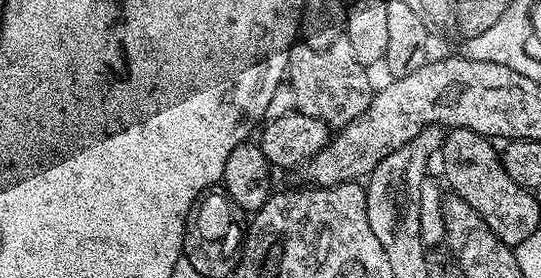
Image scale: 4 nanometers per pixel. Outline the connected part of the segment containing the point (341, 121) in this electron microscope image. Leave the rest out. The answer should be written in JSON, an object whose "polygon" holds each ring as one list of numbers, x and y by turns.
{"polygon":[[341,36,333,47,321,51,313,51,313,47,302,43,295,44,289,51,286,80,293,87,293,95,297,95,295,107,298,112,321,119,329,127,342,127,369,107,373,88,367,73,370,73,368,66,353,55,353,47,349,47,346,36]]}

